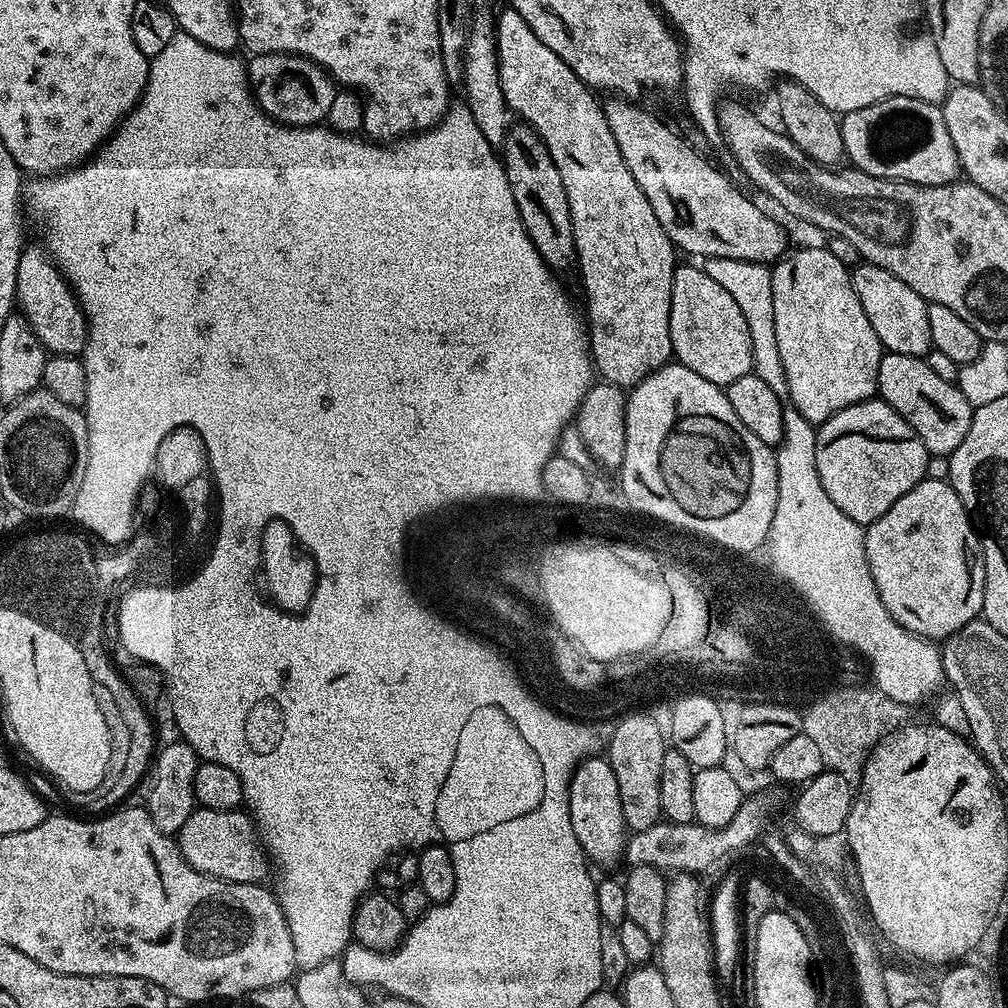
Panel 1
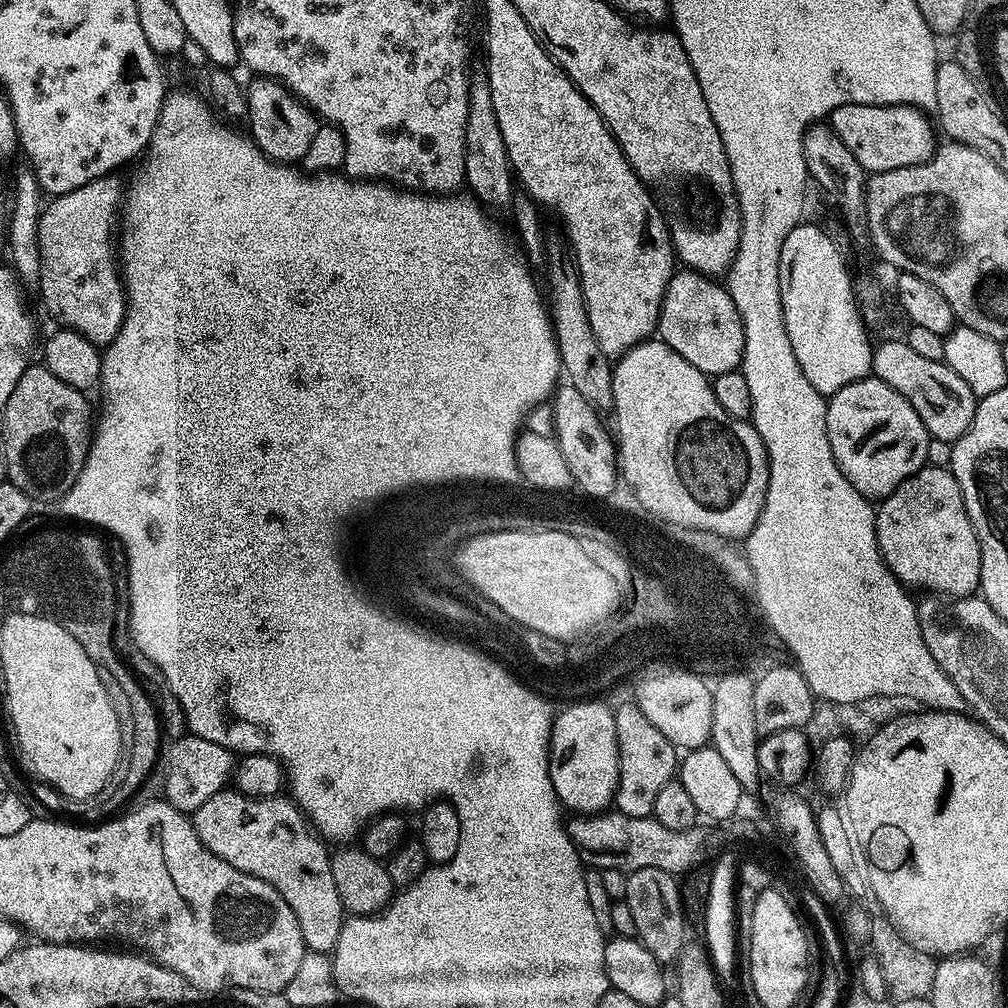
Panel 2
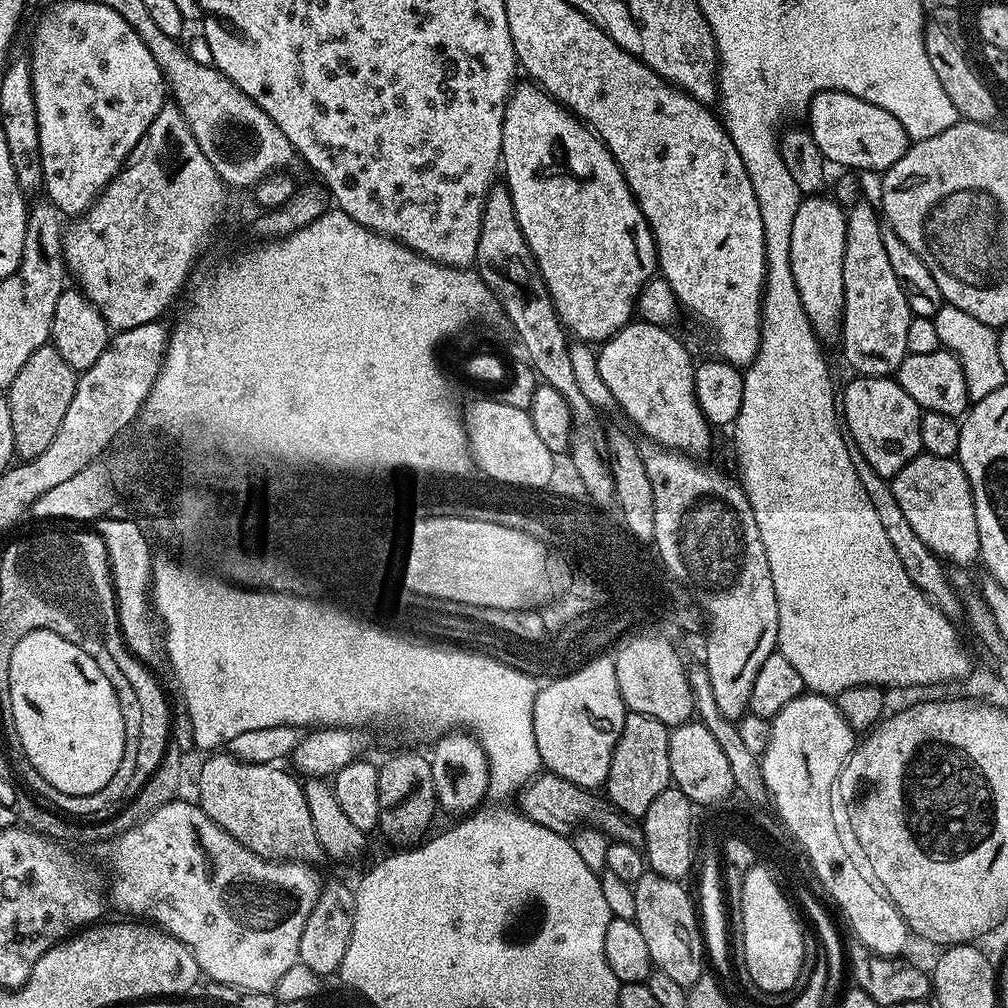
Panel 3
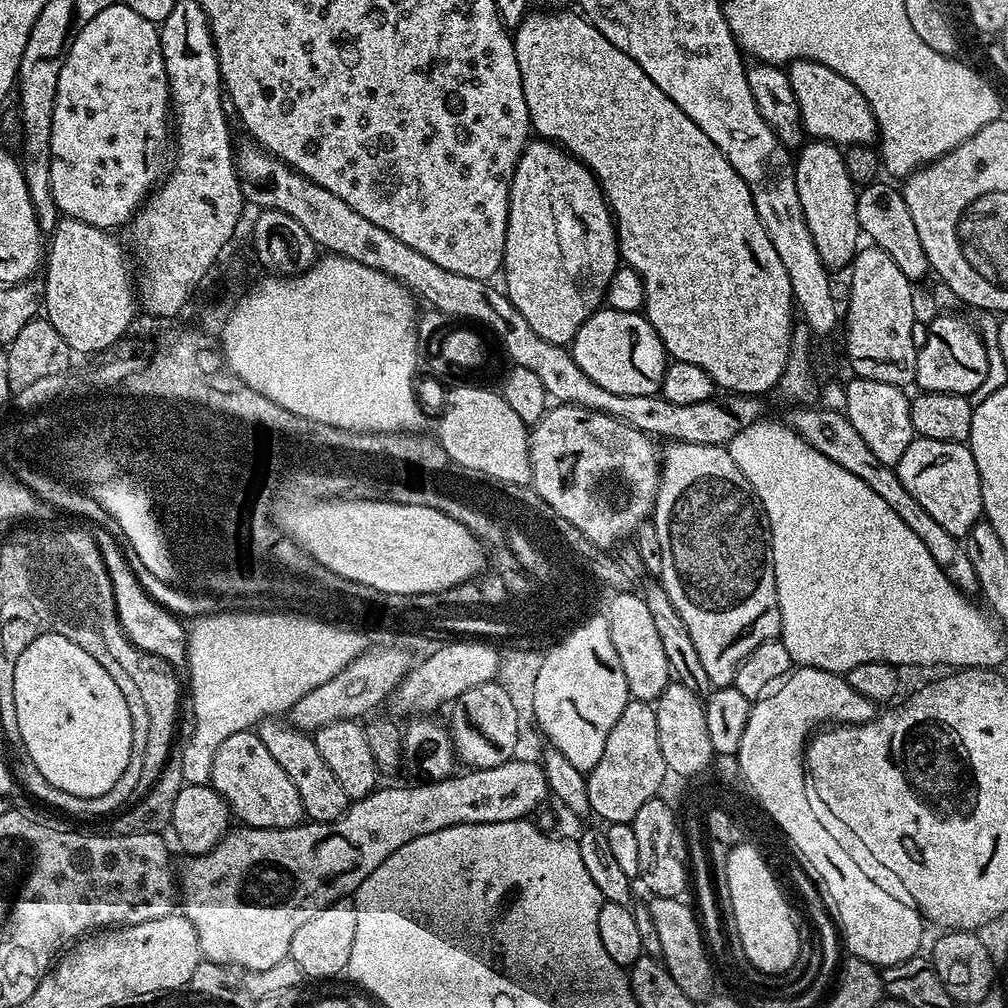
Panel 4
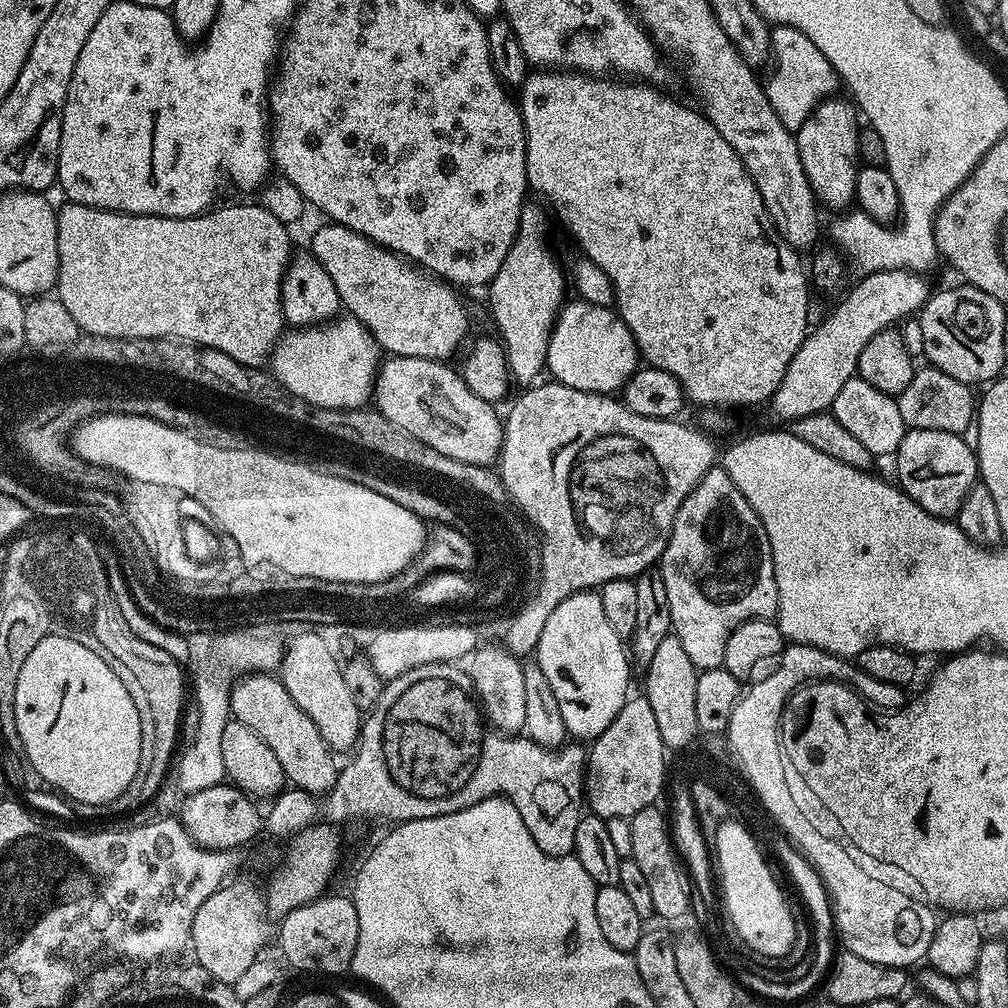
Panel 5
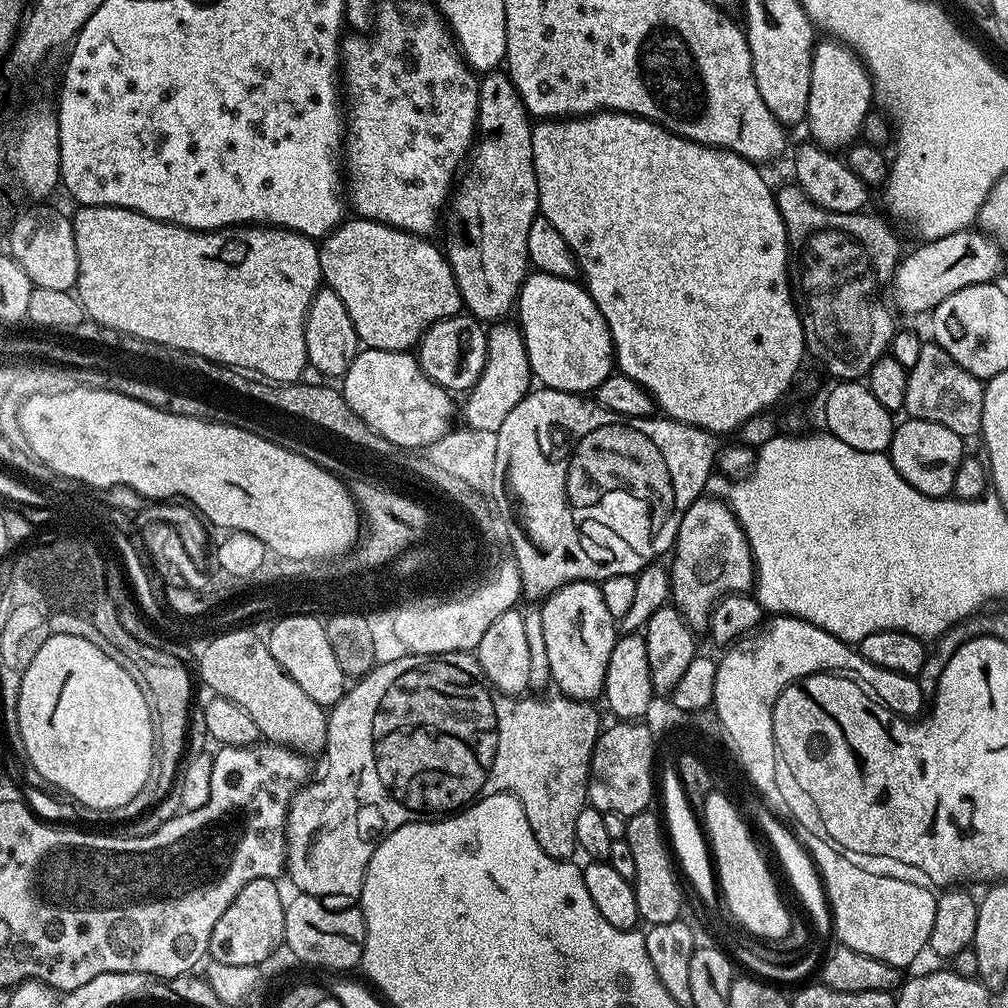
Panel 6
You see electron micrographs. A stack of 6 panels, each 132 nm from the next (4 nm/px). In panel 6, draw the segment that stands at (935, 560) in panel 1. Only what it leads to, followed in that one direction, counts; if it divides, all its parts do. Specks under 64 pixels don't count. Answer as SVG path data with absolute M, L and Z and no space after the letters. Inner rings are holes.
M904 418L892 430L892 445L887 455L891 456L892 464L906 478L914 490L927 496L948 496L954 486L954 474L961 461L964 460L965 441L954 430L946 430L946 426L938 426L938 422L913 420Z

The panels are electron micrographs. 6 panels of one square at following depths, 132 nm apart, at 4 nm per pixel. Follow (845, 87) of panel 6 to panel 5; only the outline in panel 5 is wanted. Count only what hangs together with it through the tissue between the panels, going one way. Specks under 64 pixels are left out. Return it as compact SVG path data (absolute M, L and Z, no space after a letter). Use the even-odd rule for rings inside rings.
M847 99L823 100L812 111L810 118L802 122L802 126L794 135L798 154L802 158L802 170L806 170L806 178L810 182L812 192L817 201L828 208L844 208L856 199L856 174L858 171L858 112Z

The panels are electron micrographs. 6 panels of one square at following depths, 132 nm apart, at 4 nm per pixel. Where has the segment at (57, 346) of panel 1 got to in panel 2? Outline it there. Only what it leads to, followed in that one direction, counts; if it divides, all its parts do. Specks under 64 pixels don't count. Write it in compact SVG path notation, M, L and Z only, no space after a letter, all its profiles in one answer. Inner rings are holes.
M109 174L106 176L100 176L97 180L91 180L86 182L86 186L78 186L78 190L70 190L66 194L61 196L51 197L43 205L43 212L40 215L40 221L38 222L38 246L40 247L41 254L41 270L40 270L40 283L38 285L38 292L44 299L44 308L57 320L57 325L73 328L76 332L80 332L90 342L94 342L97 346L107 346L114 342L114 338L118 334L118 330L122 326L124 321L124 311L128 308L128 302L126 299L126 293L124 291L124 282L122 279L121 269L118 267L118 244L114 239L114 232L112 236L112 227L117 227L118 213L122 208L122 201L126 196L126 188L122 183L120 185L119 175Z

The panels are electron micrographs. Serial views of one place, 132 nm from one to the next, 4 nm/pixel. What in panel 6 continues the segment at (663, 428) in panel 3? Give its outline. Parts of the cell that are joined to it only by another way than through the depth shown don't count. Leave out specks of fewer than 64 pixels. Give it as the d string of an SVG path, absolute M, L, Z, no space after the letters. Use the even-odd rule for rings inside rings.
M533 271L520 285L514 312L520 315L518 327L524 338L528 365L543 387L592 394L604 379L613 375L610 330L583 283L566 276Z

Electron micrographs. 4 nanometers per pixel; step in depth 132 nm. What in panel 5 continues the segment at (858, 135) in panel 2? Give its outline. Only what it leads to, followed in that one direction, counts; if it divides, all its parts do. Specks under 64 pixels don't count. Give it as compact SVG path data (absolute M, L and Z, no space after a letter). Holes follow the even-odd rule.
M785 24L772 28L772 56L772 73L766 79L764 93L766 98L770 98L770 106L774 106L774 114L778 114L782 126L786 126L786 130L794 134L802 126L802 122L810 118L812 111L823 100L829 99L836 87L841 87L842 81L836 75L834 66L830 66L826 54L822 54L822 50L818 50L818 46L814 46L814 42L806 38L806 34Z

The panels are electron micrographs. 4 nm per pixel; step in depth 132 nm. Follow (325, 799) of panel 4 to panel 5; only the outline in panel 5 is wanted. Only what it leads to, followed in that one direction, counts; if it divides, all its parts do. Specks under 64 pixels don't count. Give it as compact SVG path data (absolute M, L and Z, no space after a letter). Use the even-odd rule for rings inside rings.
M244 674L240 680L231 685L230 698L231 719L242 722L274 750L278 763L284 771L285 781L293 788L301 788L311 796L320 798L329 792L336 781L338 763L334 752L329 748L318 727L311 721L309 714L302 710L280 678L272 674Z

